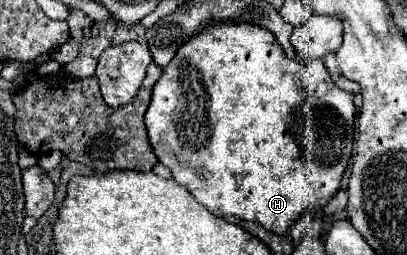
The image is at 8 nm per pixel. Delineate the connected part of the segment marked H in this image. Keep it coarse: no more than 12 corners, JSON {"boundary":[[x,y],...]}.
{"boundary":[[216,24],[154,84],[156,158],[288,236],[340,190],[352,94]]}

